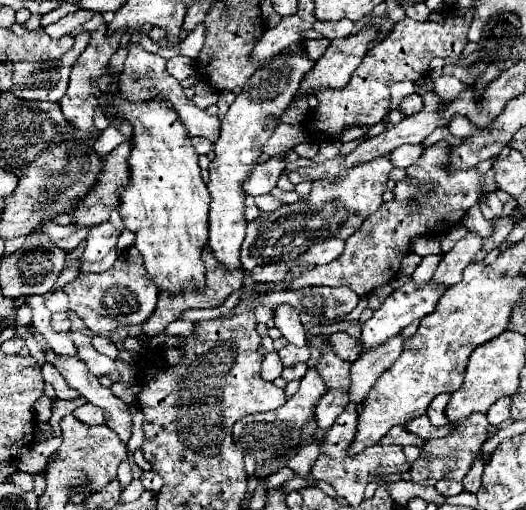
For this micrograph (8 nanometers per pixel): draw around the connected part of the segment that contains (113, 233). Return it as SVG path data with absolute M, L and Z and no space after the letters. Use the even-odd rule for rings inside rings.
M109 221L91 227L87 233L87 245L83 251L83 259L89 263L101 261L111 249L115 249L117 237L119 237L119 231Z

